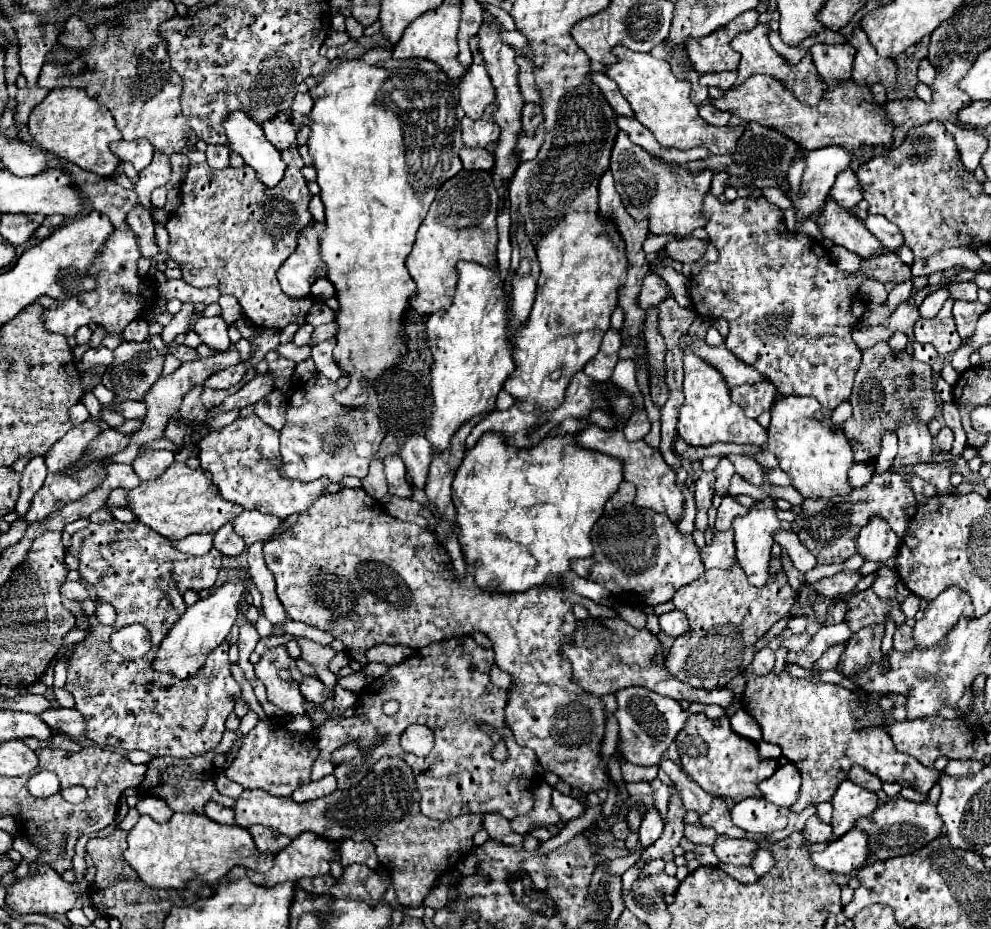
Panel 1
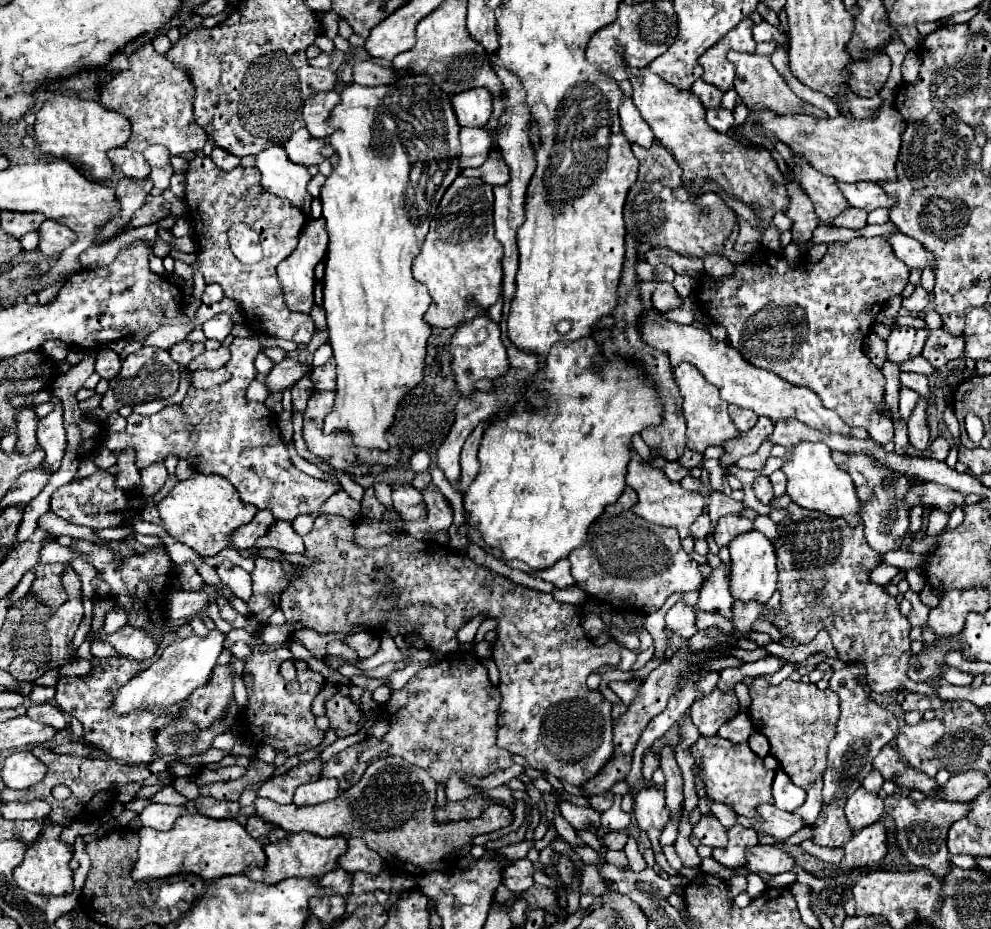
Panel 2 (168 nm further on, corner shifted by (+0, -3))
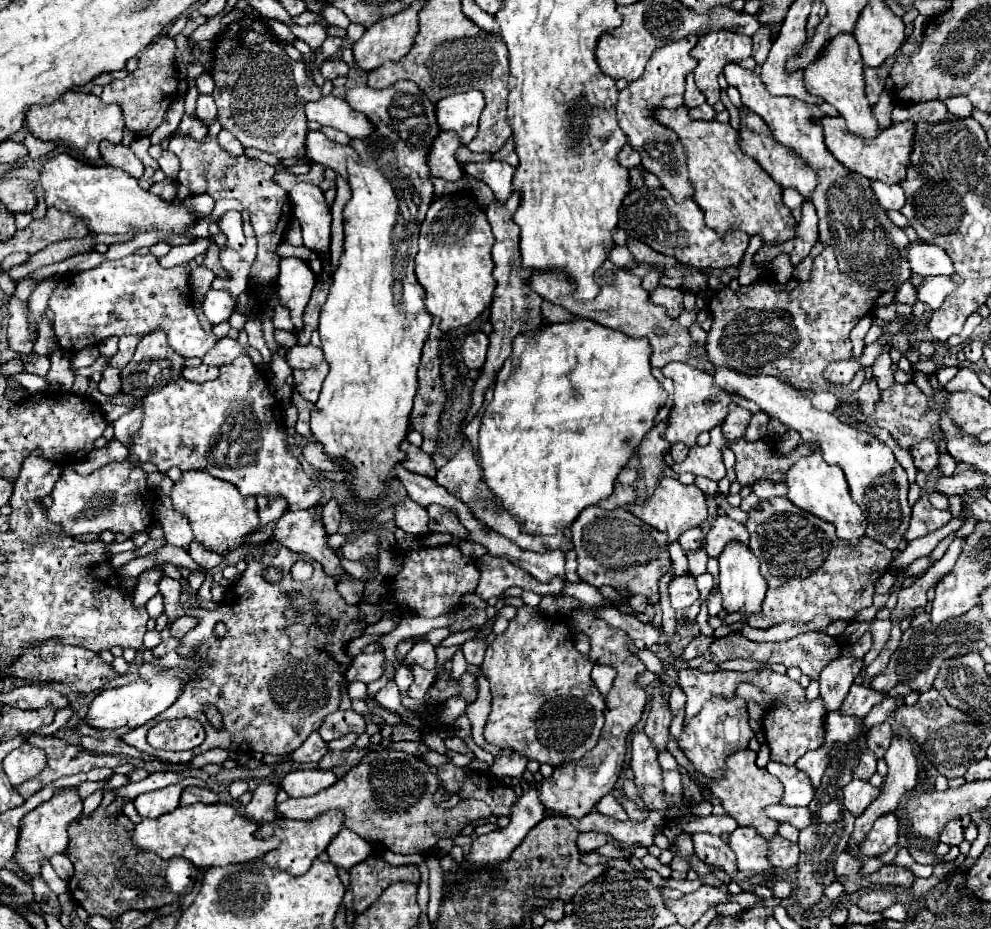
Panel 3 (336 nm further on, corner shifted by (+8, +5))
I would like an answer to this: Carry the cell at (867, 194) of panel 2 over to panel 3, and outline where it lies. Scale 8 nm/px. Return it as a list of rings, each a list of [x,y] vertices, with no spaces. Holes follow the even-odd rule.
[[[872,180],[870,186],[872,186],[872,192],[874,192],[876,202],[878,202],[882,208],[898,210],[900,206],[904,206],[904,190],[902,190],[898,184],[892,184],[892,186],[890,186],[890,184]]]

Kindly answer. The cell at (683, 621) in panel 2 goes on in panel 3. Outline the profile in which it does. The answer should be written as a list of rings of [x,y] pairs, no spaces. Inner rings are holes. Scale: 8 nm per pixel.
[[[692,574],[678,576],[670,582],[670,604],[674,610],[682,610],[682,608],[692,606],[698,596],[700,594],[698,594],[698,588],[696,588]]]

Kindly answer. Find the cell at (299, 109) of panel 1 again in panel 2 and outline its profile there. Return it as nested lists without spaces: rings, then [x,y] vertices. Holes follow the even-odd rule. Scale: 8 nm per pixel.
[[[320,92],[308,98],[304,104],[304,122],[312,136],[326,138],[332,134],[332,128],[328,128],[328,116],[332,114],[332,108],[340,102],[340,96],[336,92]]]

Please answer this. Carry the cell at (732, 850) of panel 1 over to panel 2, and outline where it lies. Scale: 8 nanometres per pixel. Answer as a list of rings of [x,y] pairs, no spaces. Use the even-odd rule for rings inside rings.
[[[754,846],[748,850],[748,864],[746,868],[752,872],[768,872],[768,874],[782,874],[792,870],[796,864],[794,856],[784,852],[778,846]]]

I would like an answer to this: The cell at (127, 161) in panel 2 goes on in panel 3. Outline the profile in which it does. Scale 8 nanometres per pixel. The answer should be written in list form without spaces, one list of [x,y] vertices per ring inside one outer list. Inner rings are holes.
[[[102,142],[102,144],[100,144],[100,152],[102,152],[102,158],[104,158],[104,162],[106,162],[108,166],[126,170],[130,176],[136,176],[136,178],[142,176],[144,166],[142,166],[142,162],[134,156],[134,152],[132,152],[128,146]]]

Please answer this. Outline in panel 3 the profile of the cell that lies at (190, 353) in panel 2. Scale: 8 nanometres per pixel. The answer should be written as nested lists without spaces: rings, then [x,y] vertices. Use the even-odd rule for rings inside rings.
[[[130,254],[122,260],[106,260],[96,268],[64,276],[54,288],[48,306],[54,312],[54,334],[66,352],[76,353],[86,346],[96,346],[108,336],[144,334],[162,326],[176,354],[202,358],[218,338],[210,330],[202,330],[190,306],[188,292],[188,272],[180,266],[166,270],[160,268],[158,258],[152,254]]]

